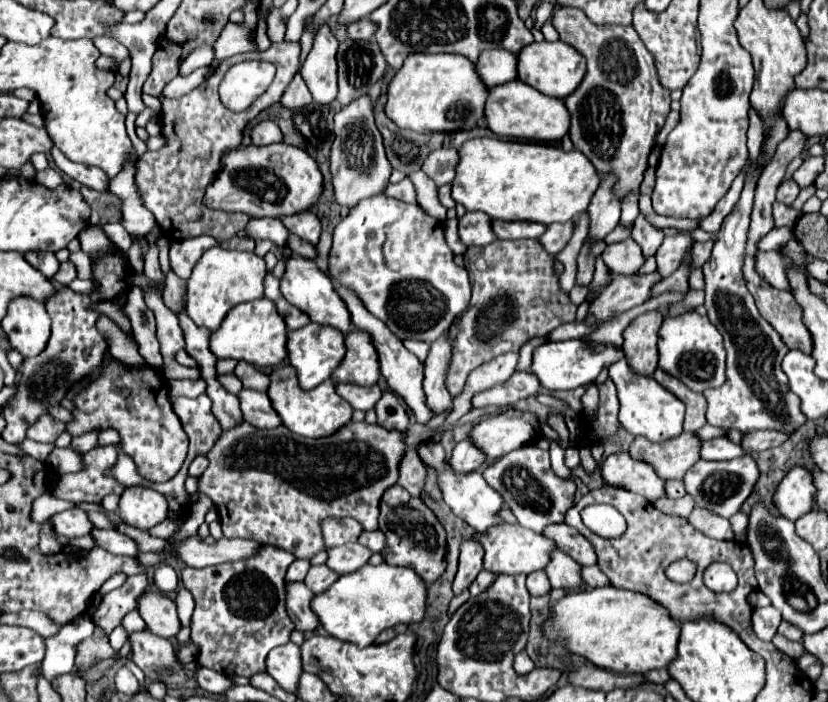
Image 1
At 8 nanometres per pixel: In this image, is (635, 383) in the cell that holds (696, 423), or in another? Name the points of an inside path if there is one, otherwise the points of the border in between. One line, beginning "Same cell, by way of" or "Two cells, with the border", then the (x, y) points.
Two cells, with the border (653, 377), (661, 386), (673, 392), (685, 404), (684, 431)

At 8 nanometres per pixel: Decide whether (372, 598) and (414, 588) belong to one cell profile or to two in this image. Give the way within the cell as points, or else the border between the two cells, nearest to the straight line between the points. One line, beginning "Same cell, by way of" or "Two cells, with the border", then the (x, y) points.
Same cell, by way of (393, 595)

